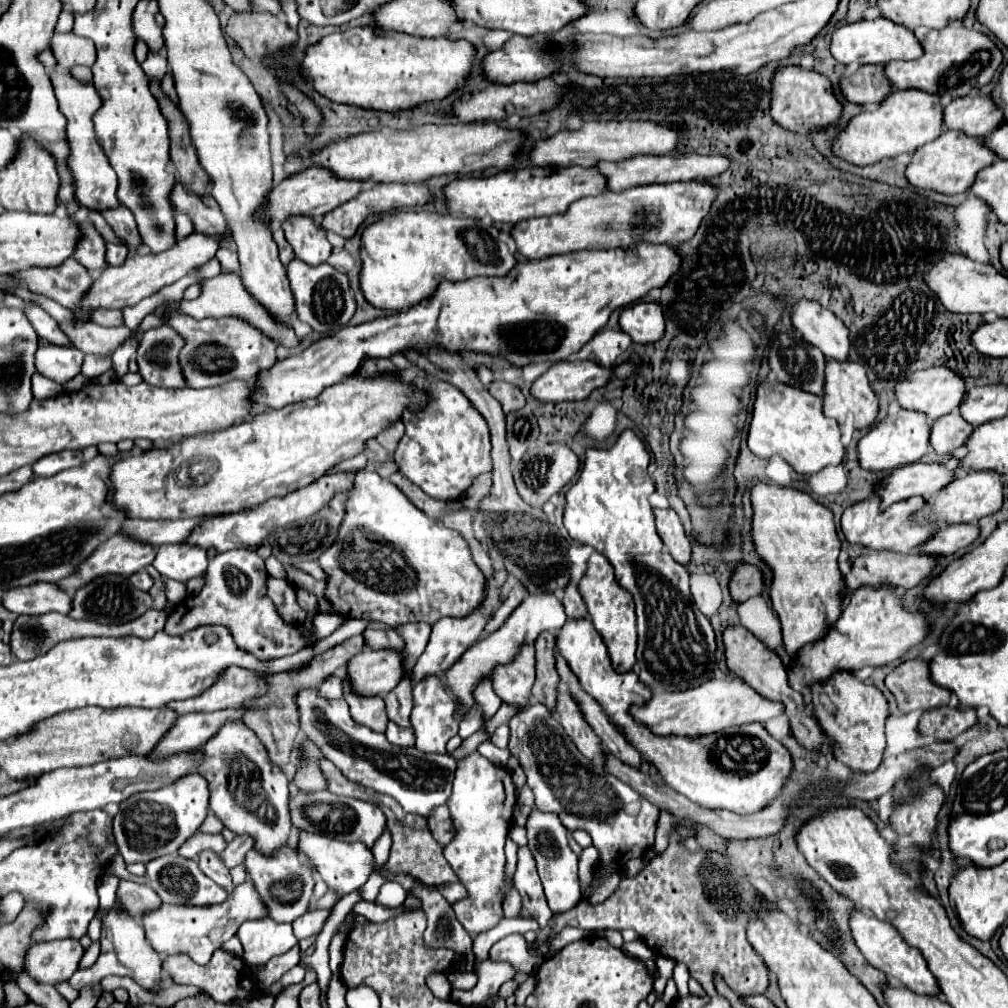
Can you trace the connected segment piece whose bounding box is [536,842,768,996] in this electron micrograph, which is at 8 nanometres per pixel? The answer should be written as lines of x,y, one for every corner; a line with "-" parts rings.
672,842
666,852
650,860
636,878
624,876
618,888
604,902
594,906
576,906
566,914
558,914
550,938
536,946
536,950
540,954
548,954
550,942
564,926
592,932
632,928
654,954
688,964
690,974
710,996
714,996
716,990
716,974
720,974
738,996
764,994
768,986
768,970
746,940
746,920
750,920
754,904
760,904
758,890
732,870
728,856
718,852
698,854
684,844

